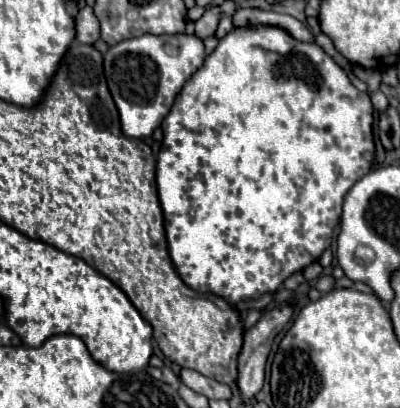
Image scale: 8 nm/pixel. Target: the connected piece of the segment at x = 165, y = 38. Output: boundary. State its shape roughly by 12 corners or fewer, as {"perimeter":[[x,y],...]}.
{"perimeter":[[193,33],[141,35],[105,53],[127,137],[149,137],[201,67]]}

